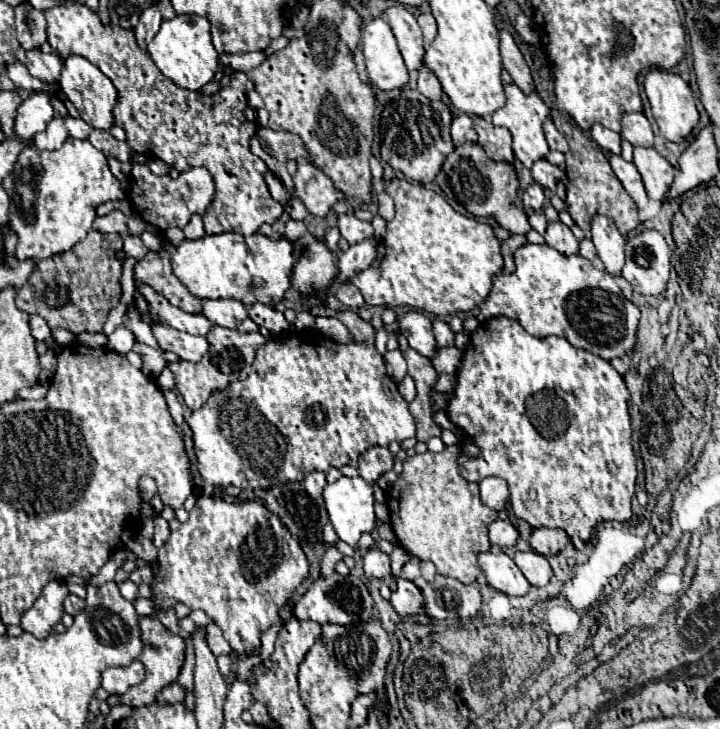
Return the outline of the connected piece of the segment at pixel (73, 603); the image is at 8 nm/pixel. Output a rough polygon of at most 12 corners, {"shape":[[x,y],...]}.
{"shape":[[68,594],[64,598],[64,612],[74,616],[84,608],[84,600]]}

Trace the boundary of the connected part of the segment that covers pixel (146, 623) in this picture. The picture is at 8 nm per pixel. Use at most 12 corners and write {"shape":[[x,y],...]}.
{"shape":[[154,616],[140,618],[146,678],[120,696],[130,708],[150,706],[176,682],[184,640]]}

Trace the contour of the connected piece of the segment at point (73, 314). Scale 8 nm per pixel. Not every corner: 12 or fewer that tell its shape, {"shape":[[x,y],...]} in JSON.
{"shape":[[120,234],[36,264],[16,306],[102,332],[122,298]]}

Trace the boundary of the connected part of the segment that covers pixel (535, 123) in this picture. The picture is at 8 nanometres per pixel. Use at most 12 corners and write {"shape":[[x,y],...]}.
{"shape":[[504,84],[506,104],[492,114],[510,130],[526,168],[548,156],[542,122],[550,116],[538,92]]}

